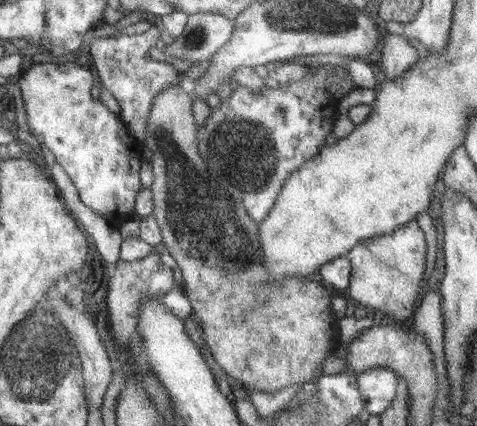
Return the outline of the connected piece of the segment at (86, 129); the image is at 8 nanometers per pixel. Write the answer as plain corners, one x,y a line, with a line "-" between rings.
68,62
32,64
27,71
20,74
17,84
33,135
54,154
57,163
75,184
79,199
112,224
114,218
120,218
122,214
130,214
134,210
134,200
137,200
137,194
142,188
138,174
143,147
141,142
136,142
133,135
129,134
125,123
120,122
116,113
112,114
101,101
92,100
90,88
94,86
94,82
99,82
99,76
94,76
90,69

